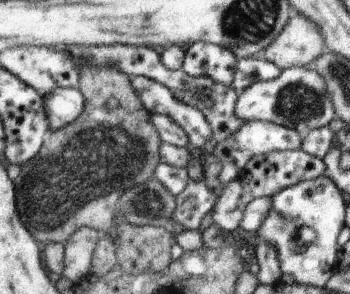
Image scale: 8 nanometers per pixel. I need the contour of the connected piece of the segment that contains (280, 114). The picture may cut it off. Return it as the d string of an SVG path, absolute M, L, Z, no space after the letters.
M291 67L280 71L277 78L250 84L235 101L233 114L243 122L271 121L295 129L302 138L309 130L325 126L333 118L333 104L327 92L326 80L309 67Z

